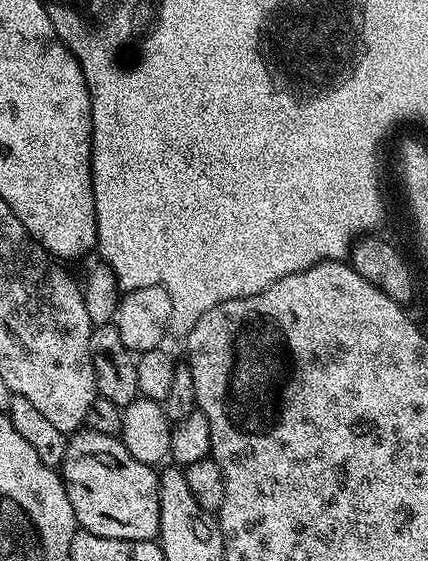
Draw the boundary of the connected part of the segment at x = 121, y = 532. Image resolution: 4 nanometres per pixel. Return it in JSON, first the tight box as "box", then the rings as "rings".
{"box":[59,429,161,540],"rings":[[[81,429],[70,434],[68,441],[59,474],[78,524],[84,530],[108,539],[156,540],[161,533],[161,481],[158,472],[143,461],[135,461],[120,438],[112,435]]]}

